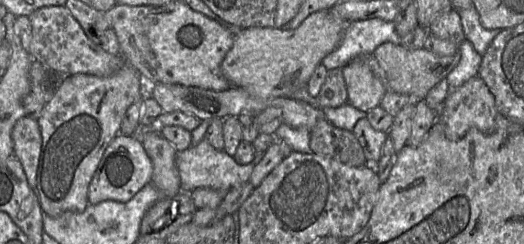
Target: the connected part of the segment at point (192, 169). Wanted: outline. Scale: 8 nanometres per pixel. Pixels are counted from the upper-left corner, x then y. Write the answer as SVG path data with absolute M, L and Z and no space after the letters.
M206 141L191 145L175 155L175 166L179 176L180 191L192 192L197 188L210 188L220 192L227 192L231 187L248 182L251 172L263 153L254 152L253 160L245 165L237 165L228 154L215 150Z

